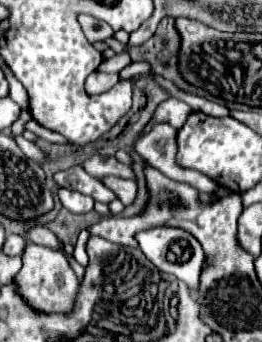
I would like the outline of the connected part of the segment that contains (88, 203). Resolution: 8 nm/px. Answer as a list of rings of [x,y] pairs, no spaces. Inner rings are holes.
[[[60,188],[58,196],[60,196],[62,206],[68,208],[70,212],[74,212],[74,214],[84,214],[84,212],[90,212],[94,208],[94,200],[90,196],[86,196],[86,194],[76,192],[76,190]]]

